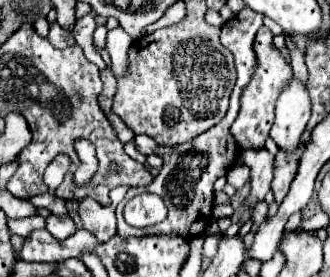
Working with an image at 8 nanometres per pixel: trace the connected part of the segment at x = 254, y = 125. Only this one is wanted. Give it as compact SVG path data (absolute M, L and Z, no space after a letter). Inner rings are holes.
M262 26L258 30L256 42L254 42L254 50L256 50L256 56L258 56L258 66L256 66L256 72L254 72L250 84L242 92L240 114L238 114L236 122L230 128L232 136L236 138L236 142L238 142L238 146L242 150L262 148L264 146L264 142L268 138L268 132L270 132L270 126L274 122L274 104L276 104L276 98L280 96L280 92L284 88L284 82L290 80L290 76L292 76L290 64L274 48L274 44L272 44L272 32L266 26Z

